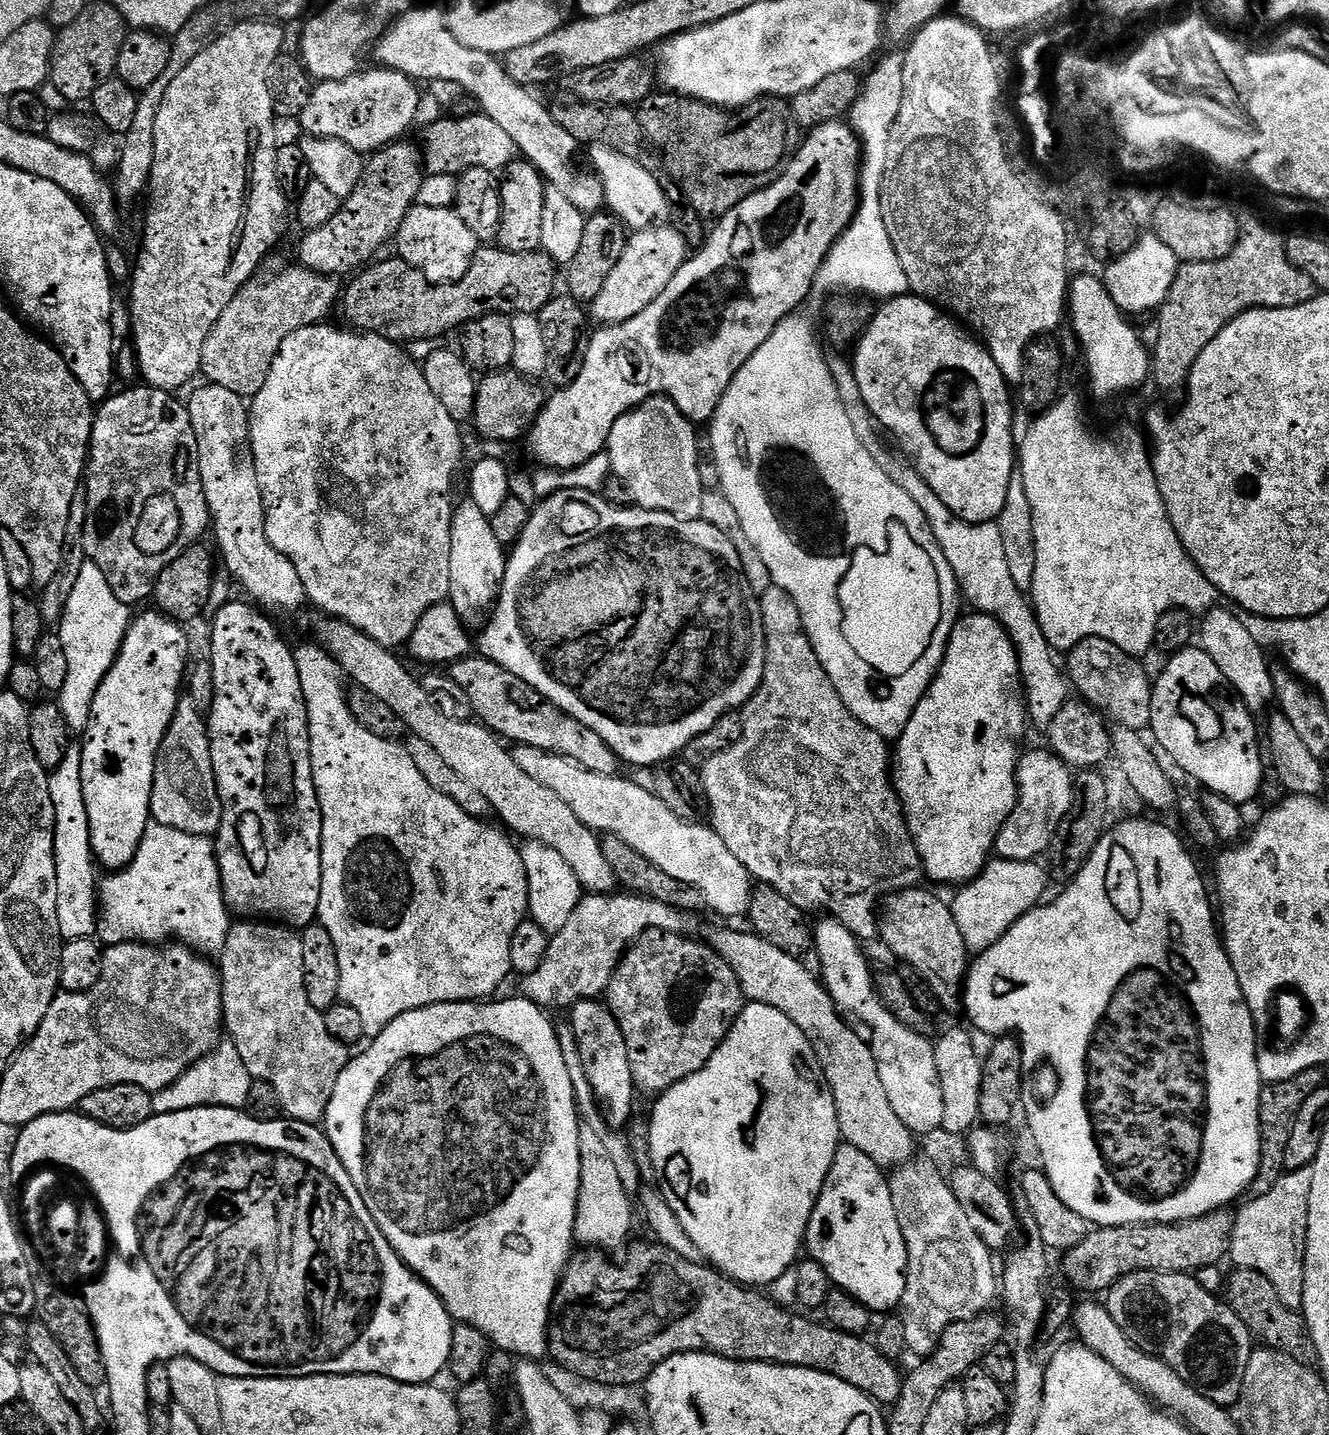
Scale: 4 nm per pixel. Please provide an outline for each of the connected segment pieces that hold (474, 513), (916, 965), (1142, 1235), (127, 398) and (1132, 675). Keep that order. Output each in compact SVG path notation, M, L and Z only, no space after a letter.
M472 499L455 509L450 526L450 590L448 600L465 625L481 623L479 612L487 613L500 595L500 583L508 565L505 545L494 538L492 521L478 510Z
M924 886L904 888L885 896L878 908L878 936L901 965L909 964L917 971L944 1010L961 1011L970 953L947 899L939 900Z
M1228 1210L1211 1212L1194 1220L1184 1220L1181 1224L1131 1224L1121 1228L1096 1228L1087 1238L1063 1253L1064 1272L1068 1275L1067 1283L1073 1289L1084 1292L1107 1293L1112 1285L1117 1284L1135 1272L1187 1272L1195 1274L1203 1267L1223 1265L1229 1259L1232 1250L1235 1215Z
M139 386L132 388L129 392L117 391L109 395L95 409L92 422L92 442L88 445L88 463L86 465L86 526L84 527L84 554L85 557L106 574L106 582L110 582L110 590L114 590L118 602L129 606L137 606L144 599L153 595L156 580L182 554L189 546L201 539L203 532L207 533L210 528L210 517L208 515L208 503L206 494L202 490L202 474L198 470L198 438L194 438L194 426L190 426L190 414L187 403L183 399L175 400L177 397L170 392L164 392L160 388L149 388Z
M1086 638L1067 653L1066 676L1071 687L1081 692L1083 699L1099 710L1113 725L1135 732L1147 729L1152 722L1153 677L1135 656L1126 654L1106 638Z

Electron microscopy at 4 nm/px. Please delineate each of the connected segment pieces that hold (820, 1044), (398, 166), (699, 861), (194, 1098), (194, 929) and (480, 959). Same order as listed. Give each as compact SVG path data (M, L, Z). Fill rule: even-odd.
M724 928L713 934L710 947L740 980L744 995L751 1003L782 1010L782 1014L786 1014L786 1018L790 1018L790 1022L806 1034L824 1083L836 1103L843 1143L862 1150L866 1158L885 1170L895 1170L913 1159L914 1133L902 1126L902 1118L894 1114L890 1098L886 1098L882 1078L878 1078L878 1062L874 1062L871 1043L865 1037L863 1040L847 1024L849 1021L836 1007L817 973L806 970L802 962L778 950L778 946L766 942L751 930L735 932L732 928Z
M400 140L379 150L365 163L362 178L358 182L358 186L354 186L354 194L350 194L350 198L339 205L333 217L326 223L305 231L308 233L300 240L299 263L312 272L321 272L323 276L333 278L341 278L340 276L344 275L347 277L349 274L363 269L375 257L372 255L387 240L389 243L395 237L396 231L402 226L402 222L406 218L406 214L416 204L416 195L425 175L426 169L422 152L417 145L415 147L406 143L406 140Z
M525 744L513 747L511 754L525 774L530 774L534 782L542 782L542 786L554 790L554 794L578 814L586 827L600 834L622 838L626 846L638 850L638 854L670 874L670 878L702 890L705 905L718 915L743 917L747 913L754 881L742 862L730 854L726 842L722 842L707 823L698 824L675 816L657 798L655 791L648 789L647 792L642 785L623 780L623 775L594 774L594 770L584 768L570 758Z
M221 1042L209 1056L192 1064L169 1088L152 1097L152 1111L155 1115L174 1114L191 1108L238 1108L243 1109L246 1094L250 1094L252 1075L246 1070L238 1050L231 1042Z
M149 822L144 831L144 837L142 838L136 857L124 868L113 871L111 874L105 876L108 877L105 880L103 877L98 884L98 915L96 918L96 936L101 945L111 946L114 944L135 944L139 942L160 946L165 942L179 942L204 958L215 957L224 948L224 943L228 937L228 931L233 926L233 921L231 919L228 920L230 909L228 903L224 900L224 891L220 885L220 867L216 861L213 841L209 837L186 834L182 830L174 830L170 826L162 826L155 822Z
M302 684L302 694L304 695L306 714L308 715L308 729L310 730L310 758L312 759L314 786L316 787L316 793L320 799L320 809L322 810L322 890L320 891L320 915L318 917L318 922L330 934L330 938L334 942L334 950L338 950L340 1000L343 1001L343 1003L354 1006L354 1010L358 1010L358 1015L362 1017L362 1030L364 1031L365 1037L374 1038L378 1034L382 1034L382 1030L386 1030L386 1026L390 1026L390 1022L394 1022L394 1018L398 1018L410 1010L418 1010L419 1008L434 1006L435 1004L480 1002L485 998L496 994L491 994L491 992L498 991L500 983L502 983L507 976L510 976L510 973L512 972L512 963L510 962L510 938L514 938L514 930L518 930L518 926L529 915L526 867L523 865L523 858L520 852L521 849L517 847L516 844L515 846L512 845L513 837L509 835L503 827L497 826L495 823L493 823L494 825L484 824L488 822L471 816L470 814L466 814L466 810L462 810L462 806L458 806L458 802L446 798L446 794L438 794L438 790L434 790L434 786L430 786L430 782L426 782L426 778L422 778L418 766L414 766L414 762L410 758L407 747L405 747L403 743L394 740L383 740L374 734L370 734L370 730L366 730L362 727L362 725L354 718L354 714L348 705L346 684Z

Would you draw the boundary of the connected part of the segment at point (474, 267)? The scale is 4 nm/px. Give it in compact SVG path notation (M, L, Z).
M499 246L477 247L470 270L453 284L432 284L405 260L372 262L347 281L342 292L344 316L353 329L387 340L436 340L492 312L538 314L552 300L557 265L543 250L505 252Z

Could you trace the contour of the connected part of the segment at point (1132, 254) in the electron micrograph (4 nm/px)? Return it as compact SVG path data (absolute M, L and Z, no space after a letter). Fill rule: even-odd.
M1155 234L1141 235L1140 240L1129 252L1117 256L1102 272L1102 279L1108 288L1110 298L1120 307L1121 312L1148 312L1159 309L1174 286L1176 273L1180 271L1181 261L1176 259L1174 250L1166 246Z

